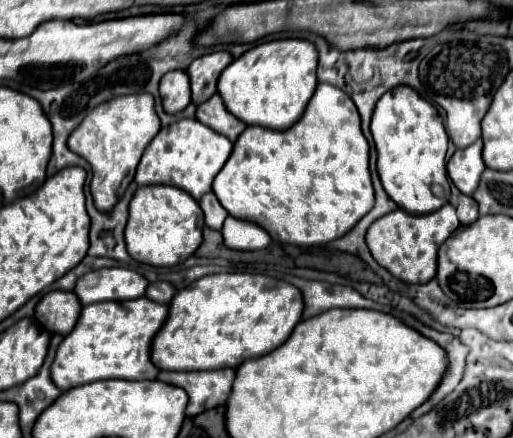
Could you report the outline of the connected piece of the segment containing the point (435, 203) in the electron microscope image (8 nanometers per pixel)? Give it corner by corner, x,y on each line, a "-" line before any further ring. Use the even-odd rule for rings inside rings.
397,86
385,92
375,106
371,134
379,154
379,178
397,206
411,214
427,214
449,202
449,176
445,166
449,138
439,112
427,100
409,86

